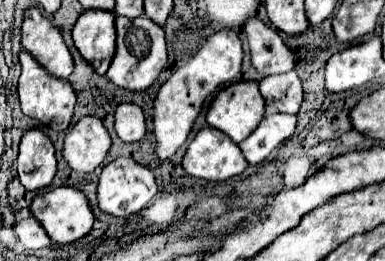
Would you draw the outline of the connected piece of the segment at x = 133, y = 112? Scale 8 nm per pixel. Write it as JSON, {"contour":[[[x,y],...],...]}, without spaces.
{"contour":[[[119,104],[115,110],[115,132],[127,144],[139,142],[145,136],[143,110],[135,104]]]}

